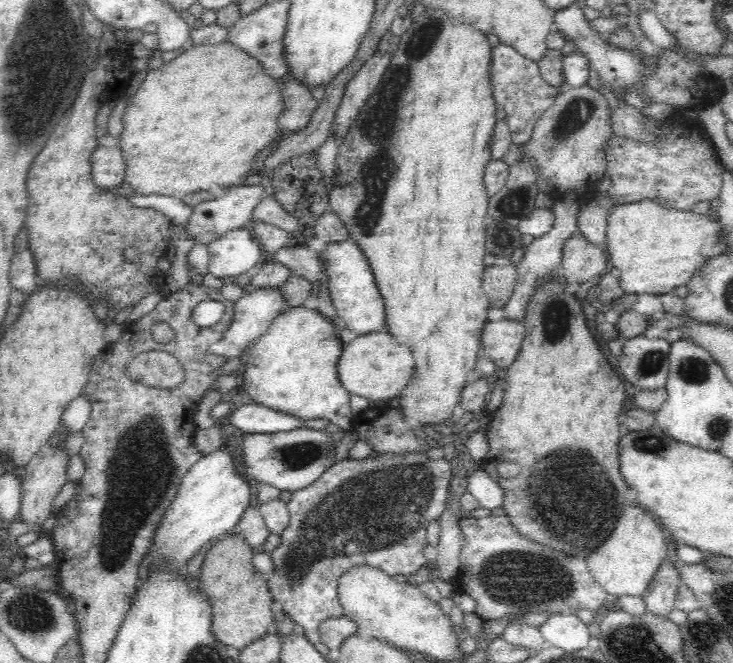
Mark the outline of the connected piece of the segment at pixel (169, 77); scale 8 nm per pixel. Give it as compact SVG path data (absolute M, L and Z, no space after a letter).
M220 42L220 44L206 44L206 46L193 46L173 60L165 63L159 70L149 70L146 80L128 101L124 116L122 116L122 130L118 133L118 146L121 150L124 163L124 186L130 188L134 194L148 196L148 194L160 194L162 196L185 195L192 192L207 191L212 186L224 186L226 188L240 185L252 172L258 170L253 157L258 150L268 148L279 139L285 131L277 125L277 118L284 108L280 92L282 86L278 85L278 79L270 79L264 73L261 64L249 54L242 52L233 44Z

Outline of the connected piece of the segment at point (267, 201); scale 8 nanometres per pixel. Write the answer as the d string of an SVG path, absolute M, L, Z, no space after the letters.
M264 194L259 198L259 201L254 205L251 221L269 223L286 232L303 230L298 220L290 217L273 195Z

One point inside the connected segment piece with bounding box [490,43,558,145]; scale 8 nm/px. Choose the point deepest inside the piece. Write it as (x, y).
(517, 88)

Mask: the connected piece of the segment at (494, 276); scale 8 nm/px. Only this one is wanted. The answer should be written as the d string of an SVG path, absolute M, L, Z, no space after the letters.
M489 265L482 277L482 293L490 299L491 308L503 308L509 301L517 283L515 265Z

